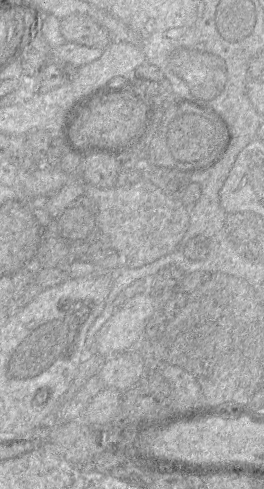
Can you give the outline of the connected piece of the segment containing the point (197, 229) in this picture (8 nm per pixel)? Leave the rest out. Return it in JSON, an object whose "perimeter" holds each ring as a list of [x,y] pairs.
{"perimeter":[[[231,164],[227,165],[217,177],[211,174],[211,169],[191,174],[190,181],[201,186],[201,196],[189,208],[189,227],[178,248],[184,249],[187,242],[198,235],[211,238],[224,229],[227,213],[220,204],[220,191],[232,168]]]}

